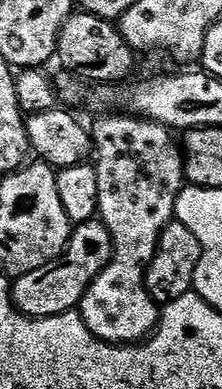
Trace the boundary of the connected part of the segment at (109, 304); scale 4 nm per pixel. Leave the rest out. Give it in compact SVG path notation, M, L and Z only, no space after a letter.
M108 112L105 118L91 127L94 147L94 165L98 172L98 218L112 237L112 258L104 271L90 284L82 296L78 312L94 336L103 342L135 344L144 341L155 331L160 321L161 307L152 299L146 288L148 264L156 254L160 234L176 217L176 201L186 185L184 156L181 147L172 137L173 131L161 122L133 116L128 112Z

